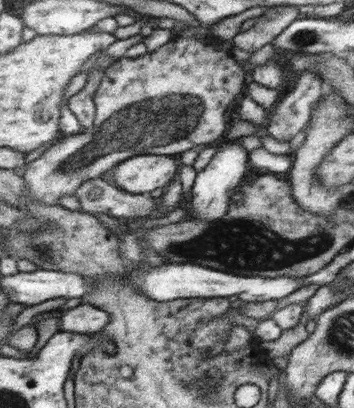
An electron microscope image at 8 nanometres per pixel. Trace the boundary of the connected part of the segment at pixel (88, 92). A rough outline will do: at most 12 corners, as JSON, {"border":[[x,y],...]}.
{"border":[[93,69],[71,97],[70,111],[84,130],[97,116],[95,97],[105,69]]}

